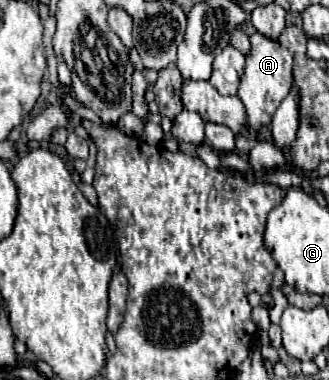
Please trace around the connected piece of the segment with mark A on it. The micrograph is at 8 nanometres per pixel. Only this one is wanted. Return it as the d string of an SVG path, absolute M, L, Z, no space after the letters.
M260 32L252 34L252 50L246 56L246 68L244 74L240 78L240 90L238 90L238 98L244 102L246 112L248 112L248 120L250 120L250 130L246 130L242 136L236 138L236 150L246 156L250 152L250 148L254 148L256 140L252 138L252 132L258 126L268 126L270 124L270 116L274 114L274 110L278 108L278 104L290 94L292 88L292 56L290 52L286 52L286 48L282 48L276 40L266 38Z

